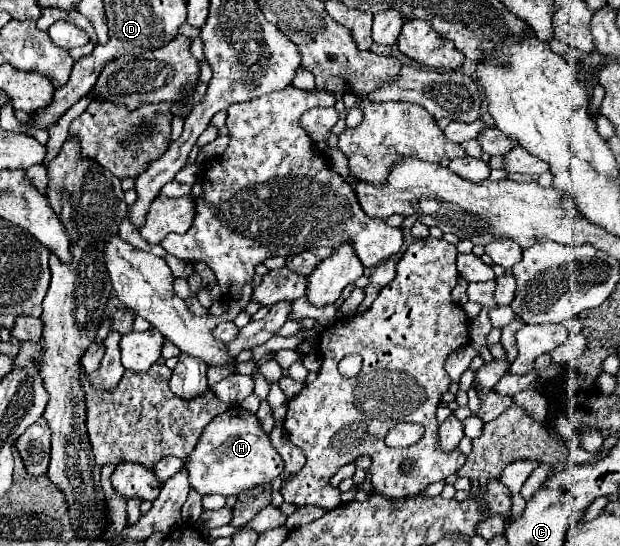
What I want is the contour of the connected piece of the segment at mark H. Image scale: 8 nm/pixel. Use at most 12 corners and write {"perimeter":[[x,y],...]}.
{"perimeter":[[229,407],[185,459],[191,489],[225,497],[285,461],[255,413]]}

